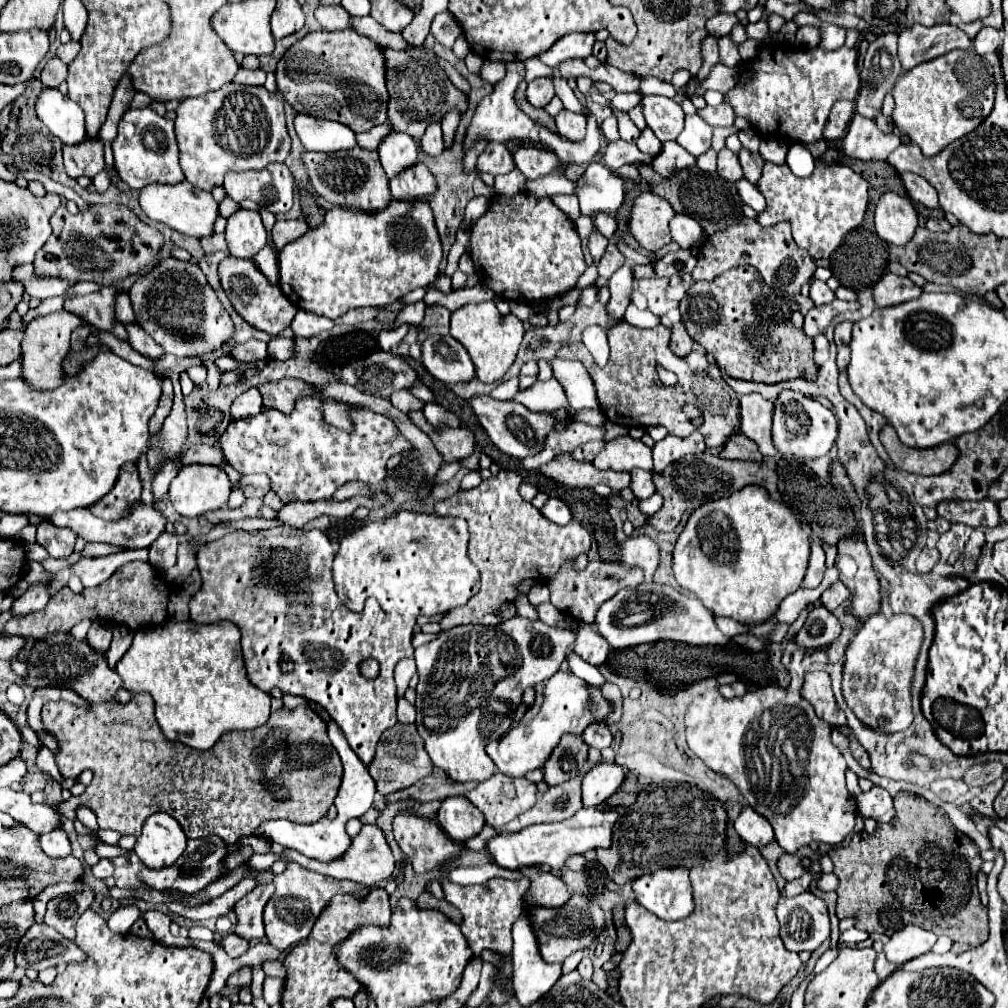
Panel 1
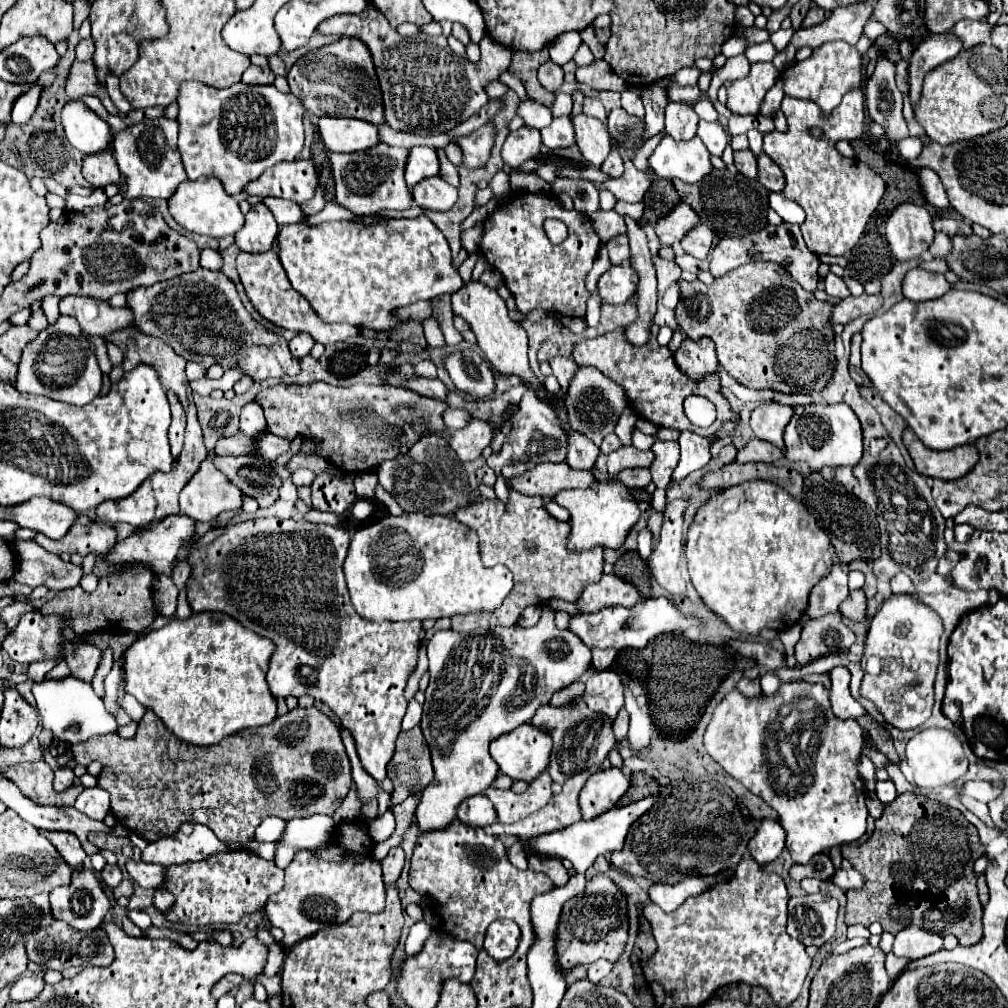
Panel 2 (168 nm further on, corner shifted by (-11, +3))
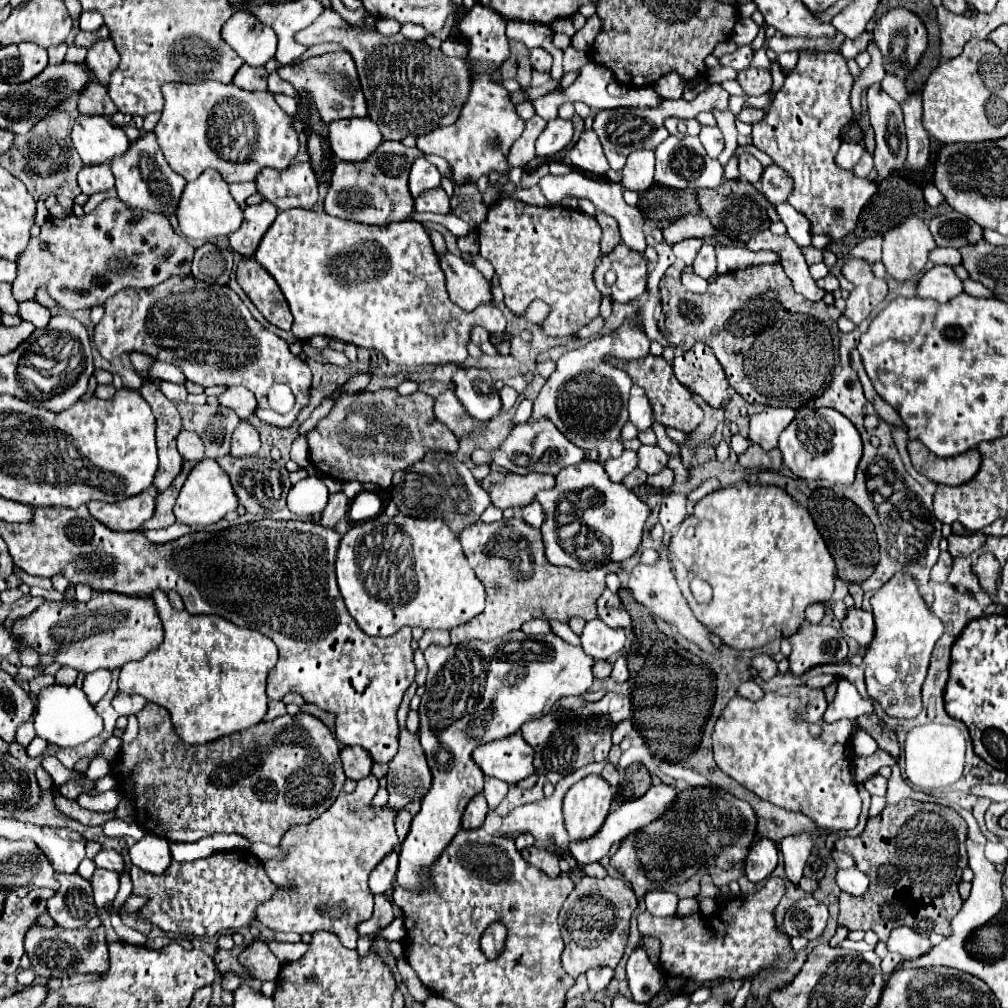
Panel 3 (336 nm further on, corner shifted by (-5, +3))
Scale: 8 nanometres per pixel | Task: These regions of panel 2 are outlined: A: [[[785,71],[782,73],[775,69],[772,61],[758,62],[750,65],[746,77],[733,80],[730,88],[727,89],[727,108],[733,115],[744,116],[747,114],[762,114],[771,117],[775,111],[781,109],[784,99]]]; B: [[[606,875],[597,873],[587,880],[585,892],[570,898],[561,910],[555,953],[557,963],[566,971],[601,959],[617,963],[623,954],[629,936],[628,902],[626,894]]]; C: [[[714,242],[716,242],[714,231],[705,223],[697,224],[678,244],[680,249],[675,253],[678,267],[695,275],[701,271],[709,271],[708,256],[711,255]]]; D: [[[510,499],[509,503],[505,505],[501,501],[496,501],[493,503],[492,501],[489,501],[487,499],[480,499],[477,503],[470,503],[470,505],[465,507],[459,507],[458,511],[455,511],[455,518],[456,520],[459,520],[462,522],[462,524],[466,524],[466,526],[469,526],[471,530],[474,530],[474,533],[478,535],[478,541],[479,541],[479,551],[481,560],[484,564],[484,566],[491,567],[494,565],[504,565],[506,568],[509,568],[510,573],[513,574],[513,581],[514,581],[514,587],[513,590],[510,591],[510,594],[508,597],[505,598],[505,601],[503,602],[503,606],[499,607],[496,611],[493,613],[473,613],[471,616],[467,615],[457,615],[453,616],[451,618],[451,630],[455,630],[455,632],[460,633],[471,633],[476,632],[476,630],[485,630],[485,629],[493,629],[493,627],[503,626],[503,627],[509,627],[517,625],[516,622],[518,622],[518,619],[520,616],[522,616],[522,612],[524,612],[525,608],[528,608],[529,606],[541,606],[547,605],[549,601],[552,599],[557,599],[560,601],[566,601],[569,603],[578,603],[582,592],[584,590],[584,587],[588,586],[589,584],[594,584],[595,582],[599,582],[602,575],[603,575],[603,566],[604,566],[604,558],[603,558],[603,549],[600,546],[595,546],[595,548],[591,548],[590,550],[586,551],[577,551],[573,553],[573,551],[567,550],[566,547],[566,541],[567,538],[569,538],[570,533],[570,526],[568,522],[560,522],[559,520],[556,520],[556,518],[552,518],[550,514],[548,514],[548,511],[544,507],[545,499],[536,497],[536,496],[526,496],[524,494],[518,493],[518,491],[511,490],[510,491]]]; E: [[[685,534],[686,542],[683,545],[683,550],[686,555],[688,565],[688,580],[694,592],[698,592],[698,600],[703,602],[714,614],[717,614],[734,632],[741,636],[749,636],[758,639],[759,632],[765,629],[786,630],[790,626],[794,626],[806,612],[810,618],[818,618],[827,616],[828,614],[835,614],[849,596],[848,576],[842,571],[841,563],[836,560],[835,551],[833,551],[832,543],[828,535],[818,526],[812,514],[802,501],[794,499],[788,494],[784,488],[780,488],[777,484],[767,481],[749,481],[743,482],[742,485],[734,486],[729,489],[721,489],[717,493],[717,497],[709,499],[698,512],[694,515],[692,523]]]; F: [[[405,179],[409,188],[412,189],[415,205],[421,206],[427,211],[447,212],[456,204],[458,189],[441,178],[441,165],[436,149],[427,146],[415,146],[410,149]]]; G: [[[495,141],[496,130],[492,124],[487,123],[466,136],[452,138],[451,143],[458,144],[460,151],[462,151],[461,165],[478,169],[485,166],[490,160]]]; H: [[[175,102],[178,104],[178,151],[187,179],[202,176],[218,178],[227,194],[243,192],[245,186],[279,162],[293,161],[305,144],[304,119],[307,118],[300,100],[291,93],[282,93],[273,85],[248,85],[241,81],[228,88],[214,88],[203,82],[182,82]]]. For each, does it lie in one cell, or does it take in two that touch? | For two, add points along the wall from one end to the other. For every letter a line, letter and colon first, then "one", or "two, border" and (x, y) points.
A: two, border (781, 73), (763, 97), (759, 112)
B: one
C: two, border (679, 249), (697, 259), (707, 259)
D: one
E: two, border (837, 561), (811, 588), (805, 611)
F: two, border (440, 175), (426, 177), (412, 188)
G: one
H: one

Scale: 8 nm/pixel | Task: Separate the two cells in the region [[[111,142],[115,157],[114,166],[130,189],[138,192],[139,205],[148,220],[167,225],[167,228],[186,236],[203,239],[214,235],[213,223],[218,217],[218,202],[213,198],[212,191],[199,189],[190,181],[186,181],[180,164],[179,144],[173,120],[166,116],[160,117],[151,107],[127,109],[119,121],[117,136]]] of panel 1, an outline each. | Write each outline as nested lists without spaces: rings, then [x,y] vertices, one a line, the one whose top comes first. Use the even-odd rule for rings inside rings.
[[[151,107],[127,109],[119,121],[117,136],[111,142],[114,166],[131,190],[138,192],[154,182],[176,184],[186,180],[180,164],[175,122],[166,116],[160,117]]]
[[[186,180],[176,184],[154,182],[138,191],[138,202],[148,220],[167,225],[167,228],[183,235],[203,239],[214,235],[213,223],[218,217],[218,202],[211,192],[199,189]]]

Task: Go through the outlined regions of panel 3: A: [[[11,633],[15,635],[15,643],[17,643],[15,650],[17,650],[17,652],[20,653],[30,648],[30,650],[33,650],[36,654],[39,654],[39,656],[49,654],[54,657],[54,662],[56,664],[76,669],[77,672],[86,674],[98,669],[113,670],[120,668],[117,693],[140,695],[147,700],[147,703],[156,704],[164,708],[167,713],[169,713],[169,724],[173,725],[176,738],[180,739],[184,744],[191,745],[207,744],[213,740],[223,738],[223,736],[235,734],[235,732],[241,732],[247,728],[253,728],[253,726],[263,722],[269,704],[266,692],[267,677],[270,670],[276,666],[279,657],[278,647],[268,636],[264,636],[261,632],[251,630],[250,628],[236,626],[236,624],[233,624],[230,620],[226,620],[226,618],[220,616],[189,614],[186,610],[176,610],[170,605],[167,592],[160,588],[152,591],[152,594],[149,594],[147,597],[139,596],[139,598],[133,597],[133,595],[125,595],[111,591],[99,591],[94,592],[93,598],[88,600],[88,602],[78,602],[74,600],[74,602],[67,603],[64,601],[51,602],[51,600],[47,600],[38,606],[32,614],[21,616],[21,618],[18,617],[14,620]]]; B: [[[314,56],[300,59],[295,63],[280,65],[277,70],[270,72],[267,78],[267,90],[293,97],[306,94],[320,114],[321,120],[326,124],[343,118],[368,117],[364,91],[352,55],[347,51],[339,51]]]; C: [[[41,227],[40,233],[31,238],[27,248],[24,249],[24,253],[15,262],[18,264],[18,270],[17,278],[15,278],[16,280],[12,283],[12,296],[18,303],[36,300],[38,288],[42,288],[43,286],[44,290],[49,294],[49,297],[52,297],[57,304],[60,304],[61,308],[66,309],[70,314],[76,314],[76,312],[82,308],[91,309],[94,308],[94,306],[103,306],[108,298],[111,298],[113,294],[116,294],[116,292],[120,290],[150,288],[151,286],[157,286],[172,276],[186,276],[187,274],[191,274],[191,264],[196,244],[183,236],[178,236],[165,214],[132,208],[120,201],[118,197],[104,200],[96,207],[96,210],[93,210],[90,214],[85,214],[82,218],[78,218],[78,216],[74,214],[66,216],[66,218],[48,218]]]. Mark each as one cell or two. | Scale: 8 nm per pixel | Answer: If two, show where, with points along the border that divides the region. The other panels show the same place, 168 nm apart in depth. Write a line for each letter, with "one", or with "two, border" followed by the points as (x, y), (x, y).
A: two, border (146, 597), (153, 603), (159, 618), (162, 640), (142, 656), (126, 661), (119, 667)
B: two, border (277, 68), (277, 73), (298, 95)
C: one

